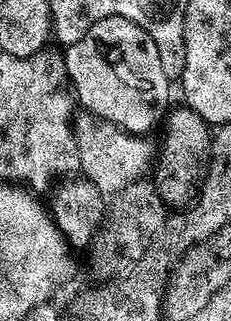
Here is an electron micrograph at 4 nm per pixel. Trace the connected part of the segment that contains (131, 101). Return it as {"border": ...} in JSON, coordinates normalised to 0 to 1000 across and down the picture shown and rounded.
{"border":[[[524,50],[420,62],[333,137],[286,146],[281,178],[307,277],[372,352],[437,361],[571,424],[636,424],[710,377],[749,255],[714,237],[662,112],[576,62]]]}

